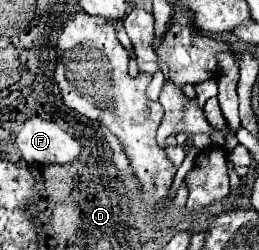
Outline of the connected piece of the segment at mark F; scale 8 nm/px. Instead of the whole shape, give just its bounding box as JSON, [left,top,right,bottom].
[16,117,82,165]

